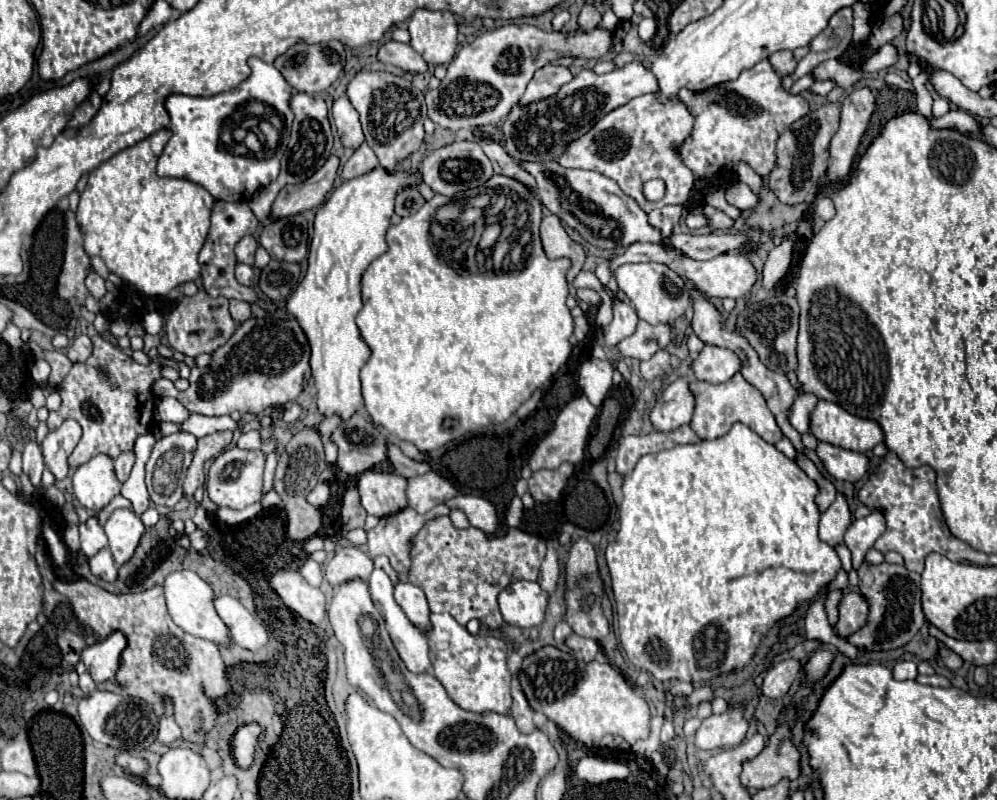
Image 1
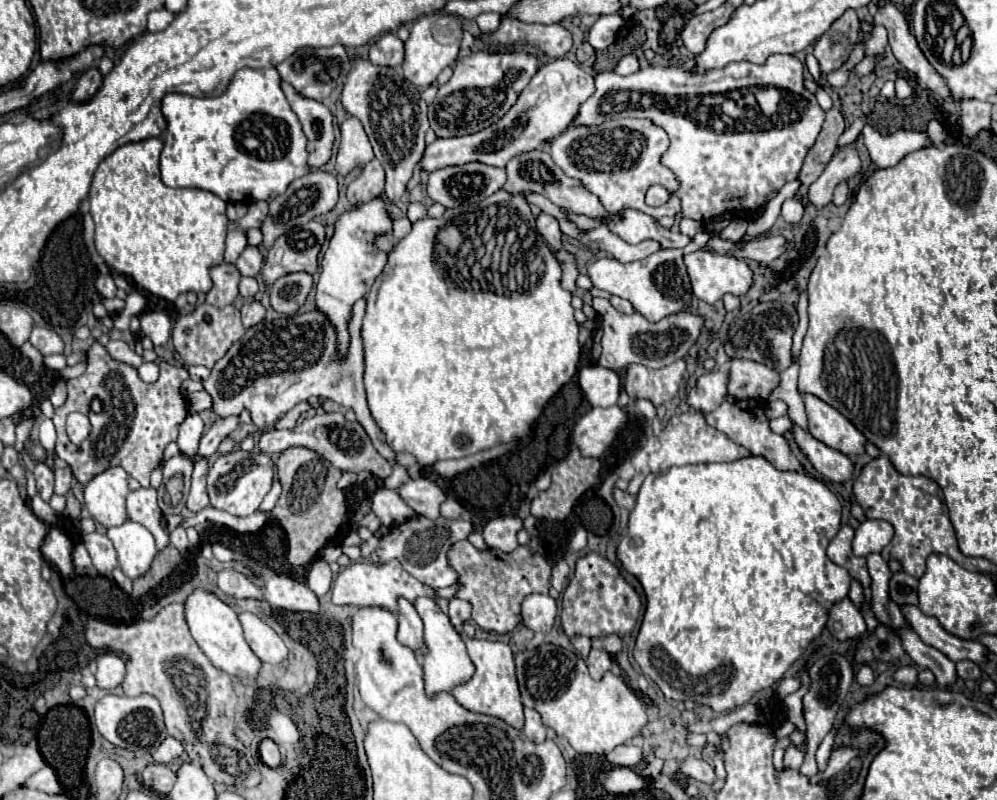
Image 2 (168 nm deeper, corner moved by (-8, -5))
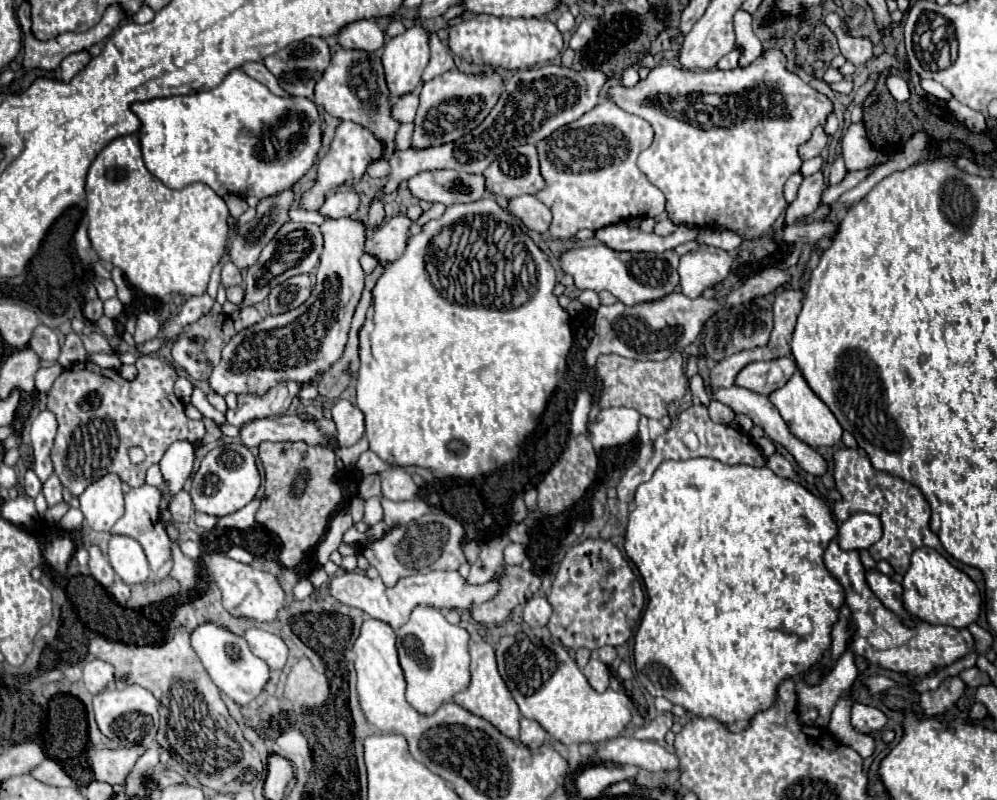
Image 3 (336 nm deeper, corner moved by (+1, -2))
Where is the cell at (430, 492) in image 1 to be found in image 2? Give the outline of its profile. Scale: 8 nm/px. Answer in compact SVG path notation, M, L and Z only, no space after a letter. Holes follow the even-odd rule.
M425 477L411 479L411 481L403 483L397 489L397 493L399 493L399 497L403 497L403 501L415 513L425 515L427 519L437 519L439 517L439 505L447 499L443 489Z

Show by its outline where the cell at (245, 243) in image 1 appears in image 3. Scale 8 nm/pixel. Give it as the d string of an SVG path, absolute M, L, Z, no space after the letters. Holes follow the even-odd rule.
M226 262L222 268L222 284L234 286L234 284L242 284L242 270L234 264L234 262Z

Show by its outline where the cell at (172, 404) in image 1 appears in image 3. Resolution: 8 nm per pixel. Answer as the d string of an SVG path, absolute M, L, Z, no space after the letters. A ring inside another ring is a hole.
M178 440L166 450L164 458L160 460L160 470L162 470L164 482L168 484L168 492L162 496L160 508L168 506L172 496L178 490L182 490L186 478L192 472L192 464L194 464L194 446L188 440Z

